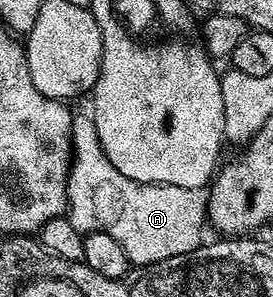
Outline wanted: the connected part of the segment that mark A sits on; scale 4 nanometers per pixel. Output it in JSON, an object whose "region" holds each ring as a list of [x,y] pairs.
{"region":[[[94,116],[71,118],[71,168],[67,171],[67,220],[84,235],[104,233],[121,243],[121,251],[125,251],[128,262],[132,266],[152,265],[165,259],[173,259],[173,255],[185,255],[198,249],[203,237],[203,225],[208,224],[207,194],[204,187],[173,187],[172,185],[142,185],[129,175],[121,175],[113,163],[105,155],[101,143],[97,139],[97,127]]]}

